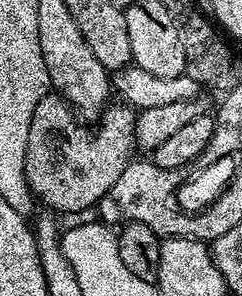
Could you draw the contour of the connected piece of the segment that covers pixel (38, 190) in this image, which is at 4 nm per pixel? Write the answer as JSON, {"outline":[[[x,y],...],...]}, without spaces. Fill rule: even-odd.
{"outline":[[[49,93],[38,101],[30,121],[24,154],[24,181],[37,200],[59,213],[95,208],[100,198],[122,177],[122,169],[133,162],[134,128],[137,112],[131,106],[109,106],[99,120],[96,135],[87,131],[64,96]]]}

